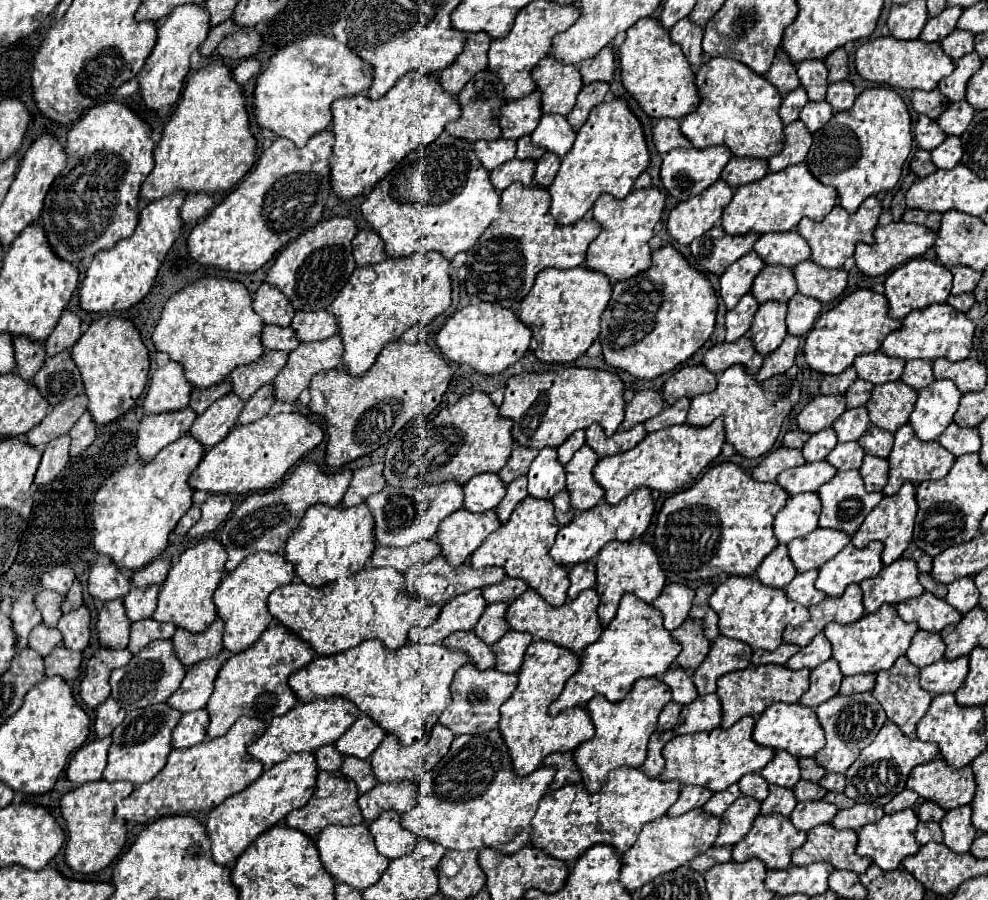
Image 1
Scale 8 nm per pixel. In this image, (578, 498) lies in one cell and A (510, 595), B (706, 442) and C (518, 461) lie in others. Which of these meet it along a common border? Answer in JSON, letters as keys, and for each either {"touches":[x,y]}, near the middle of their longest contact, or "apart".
{"A":"apart","B":{"touches":[597,481]},"C":"apart"}

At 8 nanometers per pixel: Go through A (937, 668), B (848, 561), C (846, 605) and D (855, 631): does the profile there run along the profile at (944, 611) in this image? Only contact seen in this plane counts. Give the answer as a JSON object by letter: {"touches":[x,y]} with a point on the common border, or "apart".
{"A":"apart","B":"apart","C":"apart","D":{"touches":[905,620]}}

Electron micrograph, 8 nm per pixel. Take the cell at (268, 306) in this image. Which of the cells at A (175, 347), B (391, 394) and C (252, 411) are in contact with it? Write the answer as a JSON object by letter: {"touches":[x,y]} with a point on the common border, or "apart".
{"A":{"touches":[255,312]},"B":"apart","C":"apart"}

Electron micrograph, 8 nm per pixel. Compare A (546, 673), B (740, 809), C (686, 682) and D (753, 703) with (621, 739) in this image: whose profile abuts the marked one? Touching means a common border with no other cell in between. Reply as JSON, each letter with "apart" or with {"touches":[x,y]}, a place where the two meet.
{"A":{"touches":[592,726]},"B":"apart","C":{"touches":[669,689]},"D":"apart"}

